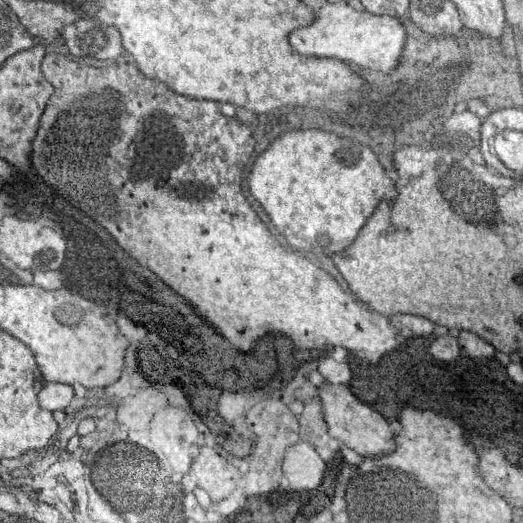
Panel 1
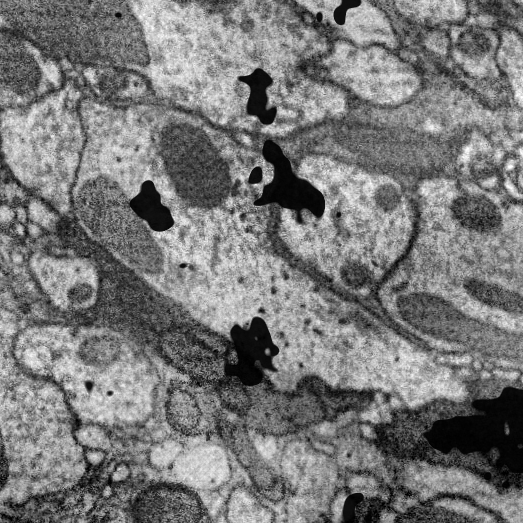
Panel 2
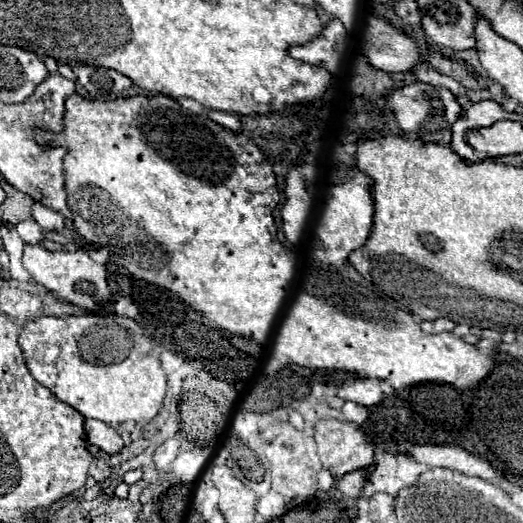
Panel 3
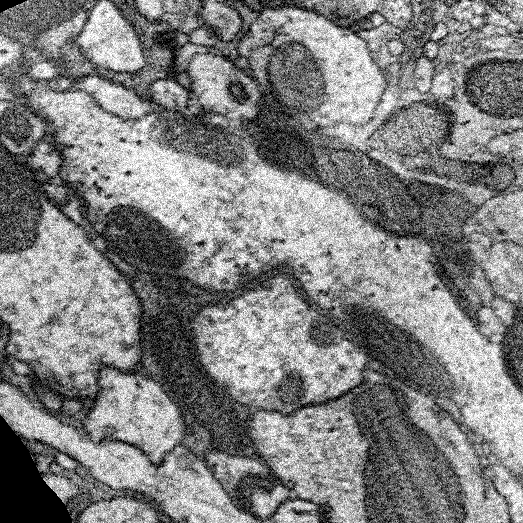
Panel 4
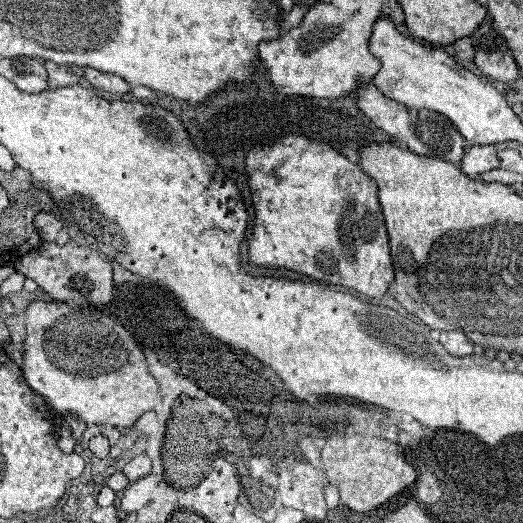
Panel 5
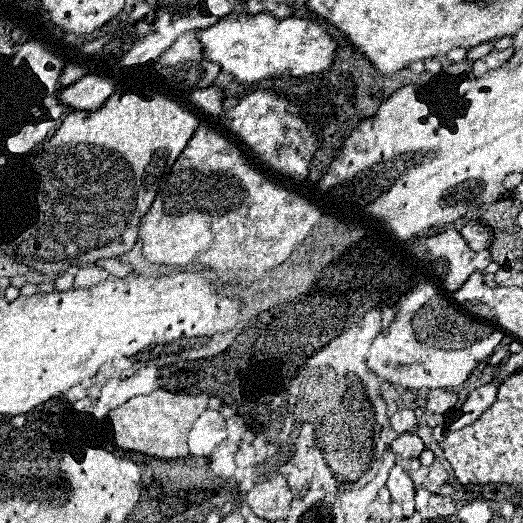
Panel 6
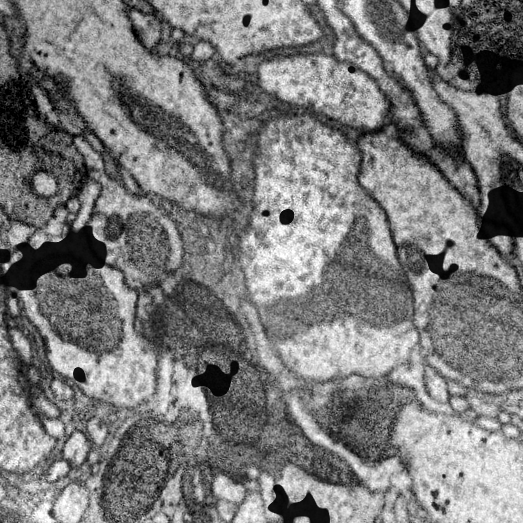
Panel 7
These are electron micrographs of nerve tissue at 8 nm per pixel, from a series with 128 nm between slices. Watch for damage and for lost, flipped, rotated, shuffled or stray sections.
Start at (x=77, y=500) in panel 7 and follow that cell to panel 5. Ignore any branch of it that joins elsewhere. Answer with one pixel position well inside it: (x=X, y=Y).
(x=138, y=495)

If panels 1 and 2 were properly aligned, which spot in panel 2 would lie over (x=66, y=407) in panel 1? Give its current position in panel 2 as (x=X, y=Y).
(x=103, y=447)

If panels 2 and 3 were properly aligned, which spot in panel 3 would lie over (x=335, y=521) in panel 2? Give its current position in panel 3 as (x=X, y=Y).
(x=322, y=495)

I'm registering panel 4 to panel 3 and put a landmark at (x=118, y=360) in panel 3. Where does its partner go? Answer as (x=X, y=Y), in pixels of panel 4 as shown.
(x=318, y=87)

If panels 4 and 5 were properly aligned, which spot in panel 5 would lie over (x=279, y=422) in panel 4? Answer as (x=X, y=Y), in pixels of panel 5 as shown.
(x=397, y=190)

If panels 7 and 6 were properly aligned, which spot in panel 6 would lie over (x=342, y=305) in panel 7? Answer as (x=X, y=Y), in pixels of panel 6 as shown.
(x=222, y=214)

